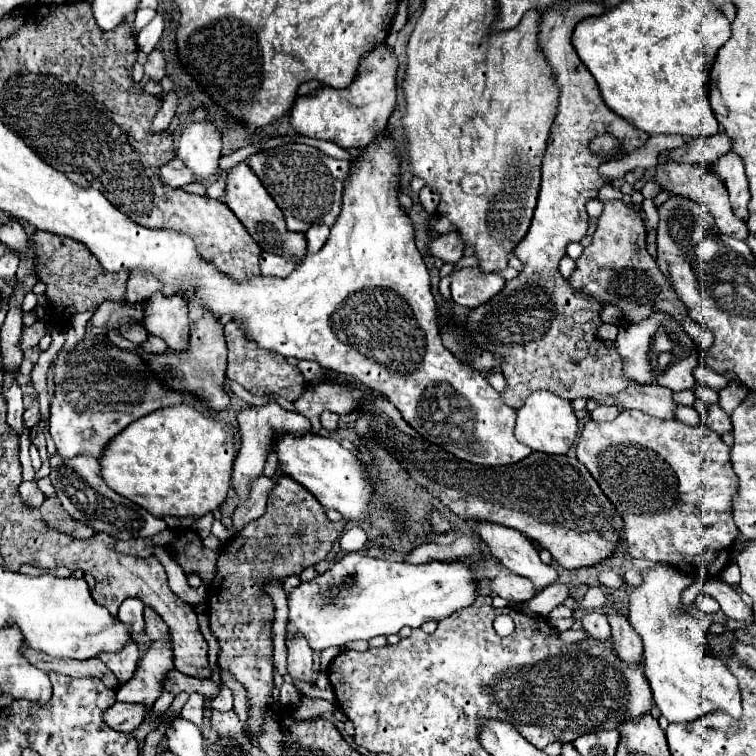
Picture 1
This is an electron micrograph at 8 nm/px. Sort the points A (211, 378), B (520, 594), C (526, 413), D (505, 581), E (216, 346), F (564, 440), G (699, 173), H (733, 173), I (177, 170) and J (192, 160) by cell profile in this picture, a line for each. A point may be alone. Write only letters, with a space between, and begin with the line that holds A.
A E
B D
C F
G
H
I
J

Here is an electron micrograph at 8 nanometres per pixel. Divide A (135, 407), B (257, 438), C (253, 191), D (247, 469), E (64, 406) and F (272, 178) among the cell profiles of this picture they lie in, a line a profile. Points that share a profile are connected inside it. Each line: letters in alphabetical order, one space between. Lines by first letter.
A E
B D
C
F

